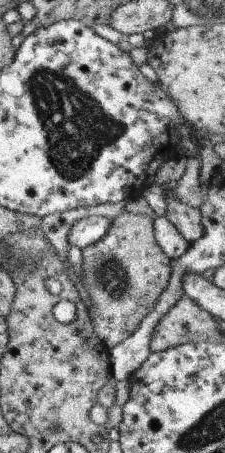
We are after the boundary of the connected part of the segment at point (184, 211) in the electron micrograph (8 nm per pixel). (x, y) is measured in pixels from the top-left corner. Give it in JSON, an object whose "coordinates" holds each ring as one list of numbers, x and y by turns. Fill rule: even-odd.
{"coordinates":[[166,194,166,218,176,227,188,244,202,236,201,214,199,210,189,208]]}

